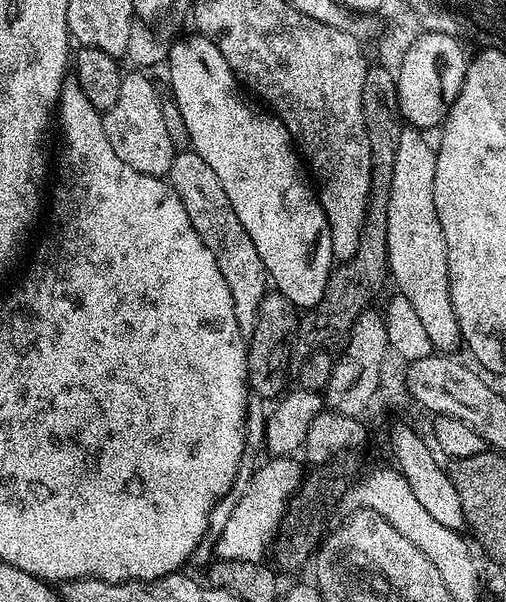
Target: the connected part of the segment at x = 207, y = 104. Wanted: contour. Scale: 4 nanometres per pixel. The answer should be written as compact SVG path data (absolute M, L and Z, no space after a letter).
M189 33L189 37L180 37L169 44L166 70L167 84L176 97L182 119L186 119L186 131L190 131L191 148L202 155L202 159L210 163L214 175L218 175L230 199L230 207L234 207L234 215L238 215L242 227L246 227L246 235L254 239L254 248L258 250L275 292L290 299L297 310L310 310L318 299L322 299L322 291L326 291L328 274L334 265L328 220L324 208L320 206L319 196L310 184L295 144L279 117L260 113L258 108L242 99L241 86L230 71L230 63L226 63L222 51L218 51L215 43L200 33Z

